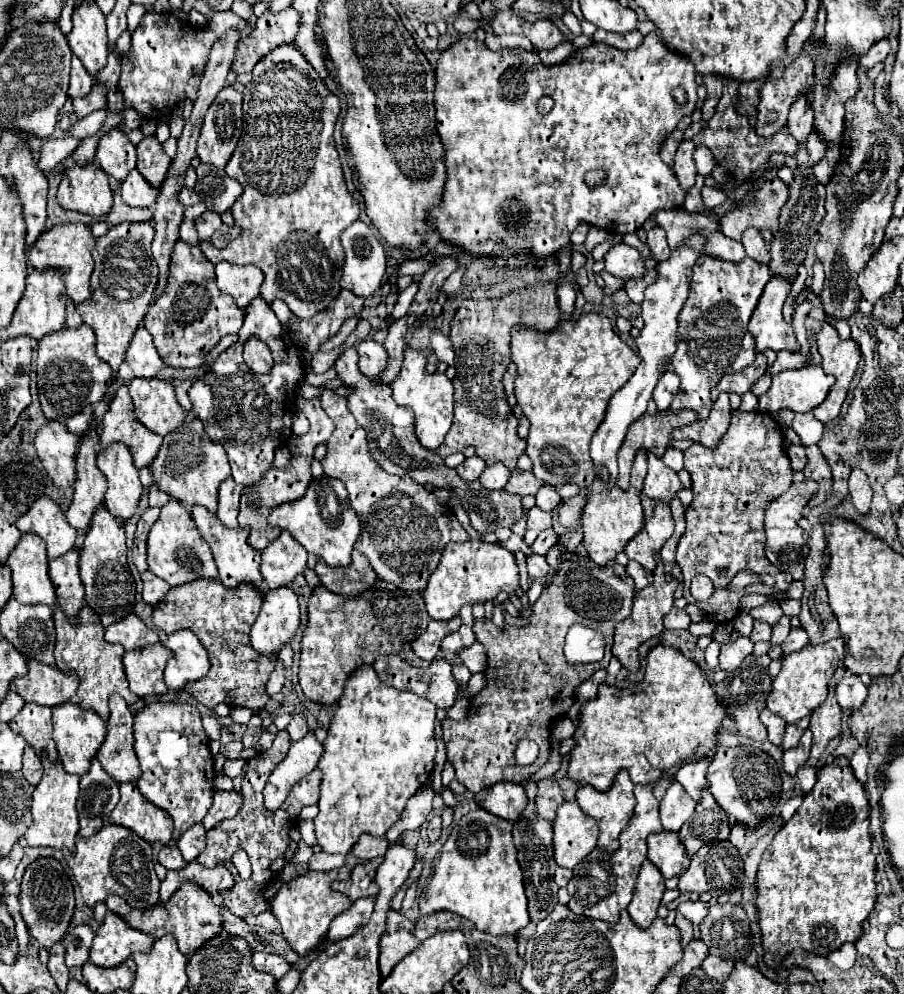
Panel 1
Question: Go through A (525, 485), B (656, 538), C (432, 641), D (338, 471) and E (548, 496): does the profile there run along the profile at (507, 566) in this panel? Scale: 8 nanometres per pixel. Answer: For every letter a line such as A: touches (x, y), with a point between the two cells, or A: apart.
A: apart
B: apart
C: touches (443, 620)
D: touches (439, 560)
E: apart

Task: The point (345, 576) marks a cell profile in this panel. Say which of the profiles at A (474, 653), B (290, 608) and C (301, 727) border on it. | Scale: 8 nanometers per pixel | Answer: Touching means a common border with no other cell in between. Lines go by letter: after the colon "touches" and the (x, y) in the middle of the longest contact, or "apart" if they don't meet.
A: apart
B: apart
C: apart

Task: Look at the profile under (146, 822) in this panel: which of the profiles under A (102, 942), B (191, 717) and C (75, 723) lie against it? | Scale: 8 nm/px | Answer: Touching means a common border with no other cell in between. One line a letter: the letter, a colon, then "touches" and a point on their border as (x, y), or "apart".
A: apart
B: touches (157, 806)
C: apart

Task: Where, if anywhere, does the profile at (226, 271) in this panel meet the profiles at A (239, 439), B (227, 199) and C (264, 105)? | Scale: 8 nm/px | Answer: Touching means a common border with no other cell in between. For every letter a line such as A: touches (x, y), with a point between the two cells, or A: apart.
A: touches (251, 301)
B: apart
C: touches (246, 264)

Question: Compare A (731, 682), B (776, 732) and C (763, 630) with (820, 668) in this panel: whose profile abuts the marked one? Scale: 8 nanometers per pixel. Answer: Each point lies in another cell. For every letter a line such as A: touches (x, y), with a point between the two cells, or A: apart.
A: touches (768, 692)
B: touches (777, 715)
C: apart

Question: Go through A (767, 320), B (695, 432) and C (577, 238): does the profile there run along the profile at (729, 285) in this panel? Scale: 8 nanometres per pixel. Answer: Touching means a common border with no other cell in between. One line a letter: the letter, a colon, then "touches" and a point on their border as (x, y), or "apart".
A: touches (752, 314)
B: touches (708, 414)
C: apart

